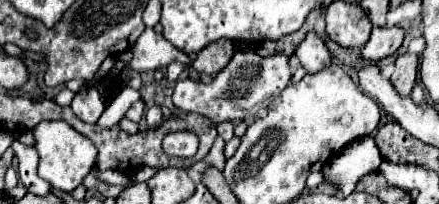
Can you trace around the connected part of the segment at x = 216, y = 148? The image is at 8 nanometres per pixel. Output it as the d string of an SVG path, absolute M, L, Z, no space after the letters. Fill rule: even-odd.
M217 136L206 157L192 165L191 168L203 172L207 167L213 166L222 171L226 161L224 156L225 144L225 141L220 136Z

